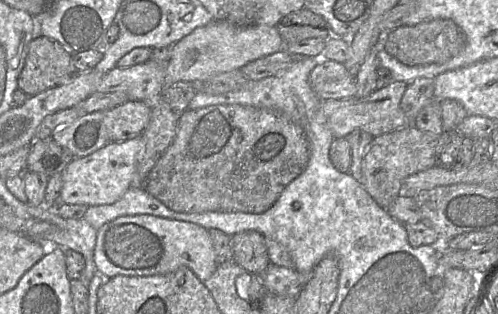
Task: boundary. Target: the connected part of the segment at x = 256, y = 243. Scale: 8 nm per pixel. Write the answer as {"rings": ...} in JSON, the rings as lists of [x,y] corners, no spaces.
{"rings":[[[244,231],[231,237],[233,261],[251,273],[261,274],[270,262],[266,238],[256,231]]]}

